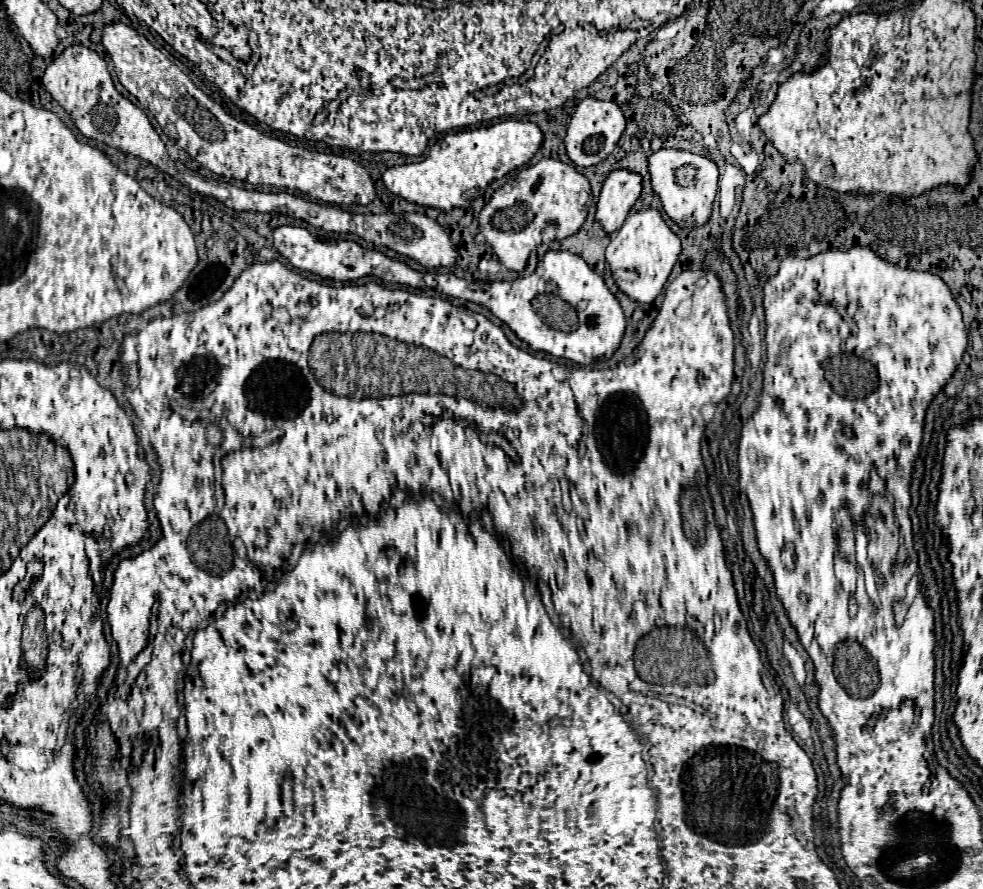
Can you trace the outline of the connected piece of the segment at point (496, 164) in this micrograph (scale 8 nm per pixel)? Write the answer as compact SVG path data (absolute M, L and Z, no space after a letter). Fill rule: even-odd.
M510 118L492 126L450 134L442 142L434 144L422 162L388 168L382 180L390 192L402 196L408 202L436 210L460 208L466 204L464 194L468 190L484 190L490 182L500 180L514 168L528 164L540 150L542 142L544 134L534 122L520 122Z

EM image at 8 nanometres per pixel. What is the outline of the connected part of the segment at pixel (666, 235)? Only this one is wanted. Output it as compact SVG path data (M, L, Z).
M650 208L650 210L640 210L640 212L628 214L624 226L616 234L610 236L610 244L606 248L606 262L610 264L612 276L614 276L616 284L618 284L618 288L624 294L636 302L651 304L661 291L664 290L664 284L666 284L666 280L668 280L668 276L670 276L678 256L680 256L680 250L682 250L680 248L680 238L666 226L664 220L660 220L658 210Z

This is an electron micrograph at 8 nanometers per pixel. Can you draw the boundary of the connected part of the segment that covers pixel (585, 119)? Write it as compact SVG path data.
M588 96L578 104L572 122L568 126L568 134L566 134L568 158L580 168L602 162L614 150L624 130L626 130L626 118L622 108L614 100L598 100L594 96Z

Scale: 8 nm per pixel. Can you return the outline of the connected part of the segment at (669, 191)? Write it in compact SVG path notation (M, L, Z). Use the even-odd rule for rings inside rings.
M664 148L664 150L658 150L658 152L652 152L648 156L648 170L652 174L652 186L654 186L654 192L660 196L662 200L662 206L666 210L666 214L670 216L672 222L676 222L680 228L696 228L696 226L702 226L710 220L712 216L712 202L714 202L714 196L716 196L716 184L718 184L718 166L704 158L704 156L698 156L698 154L690 154L690 152L684 152L684 150L672 150L672 148ZM684 164L692 164L698 168L698 176L694 180L692 186L688 188L682 188L674 182L674 172L676 168L684 166Z

